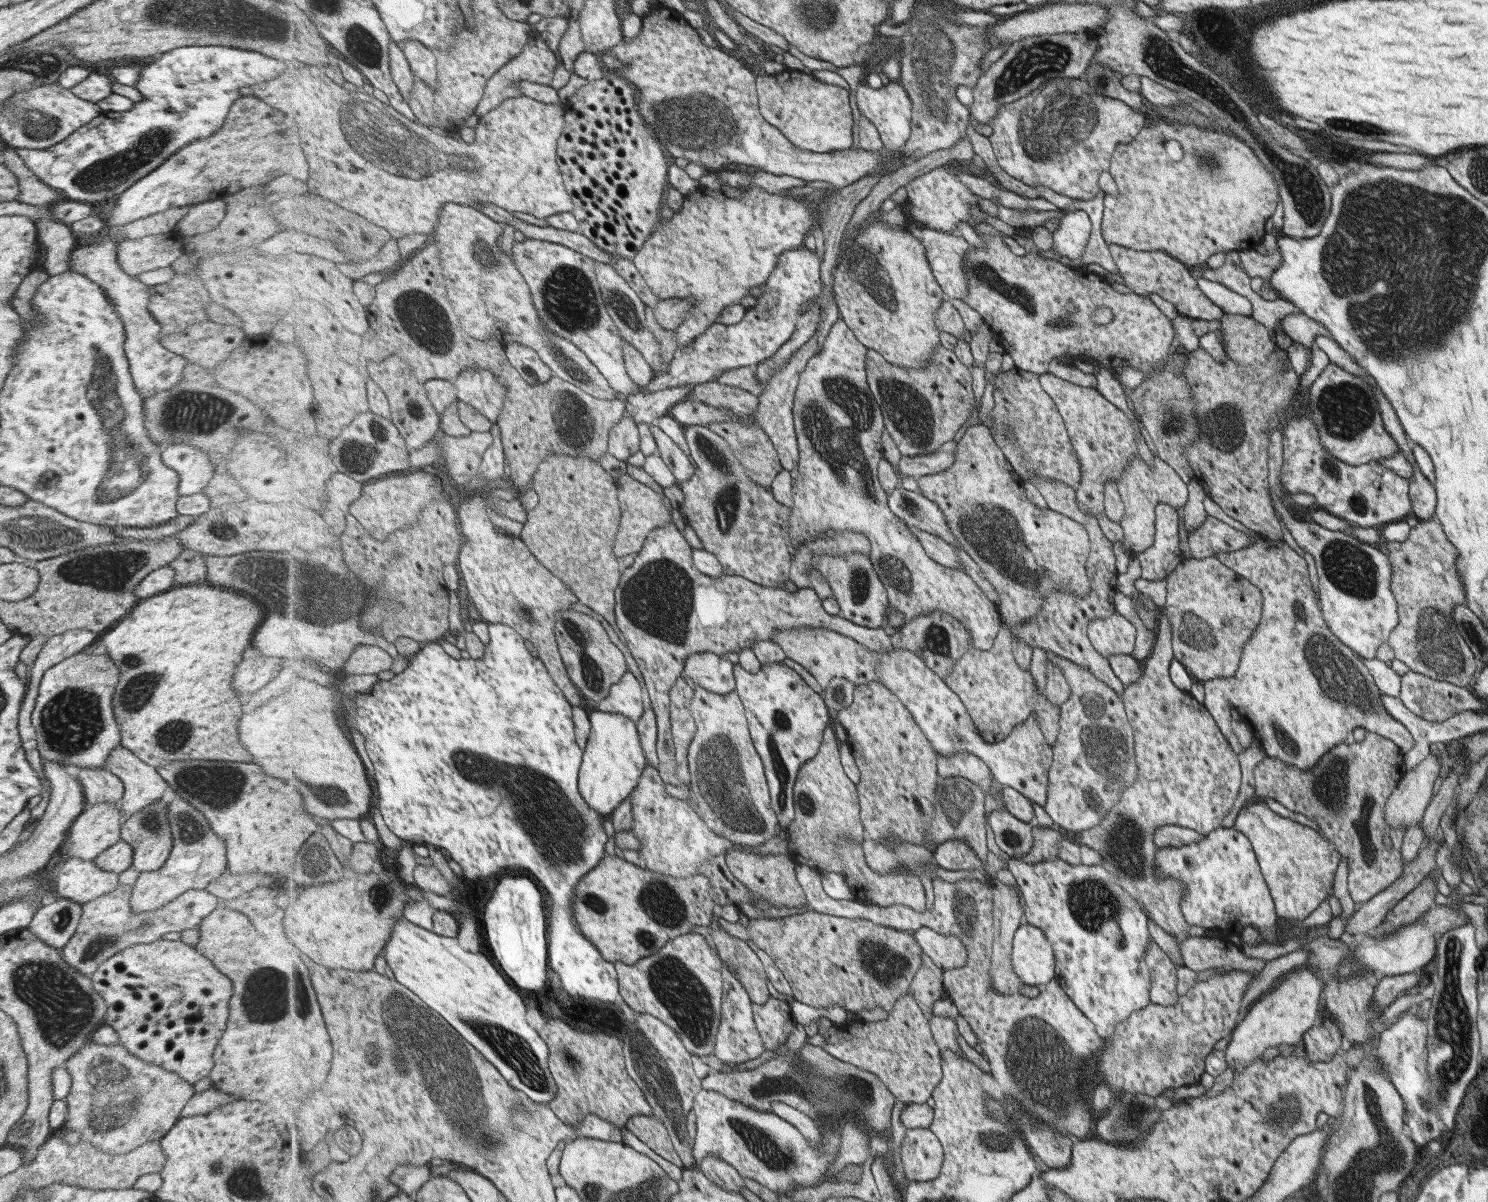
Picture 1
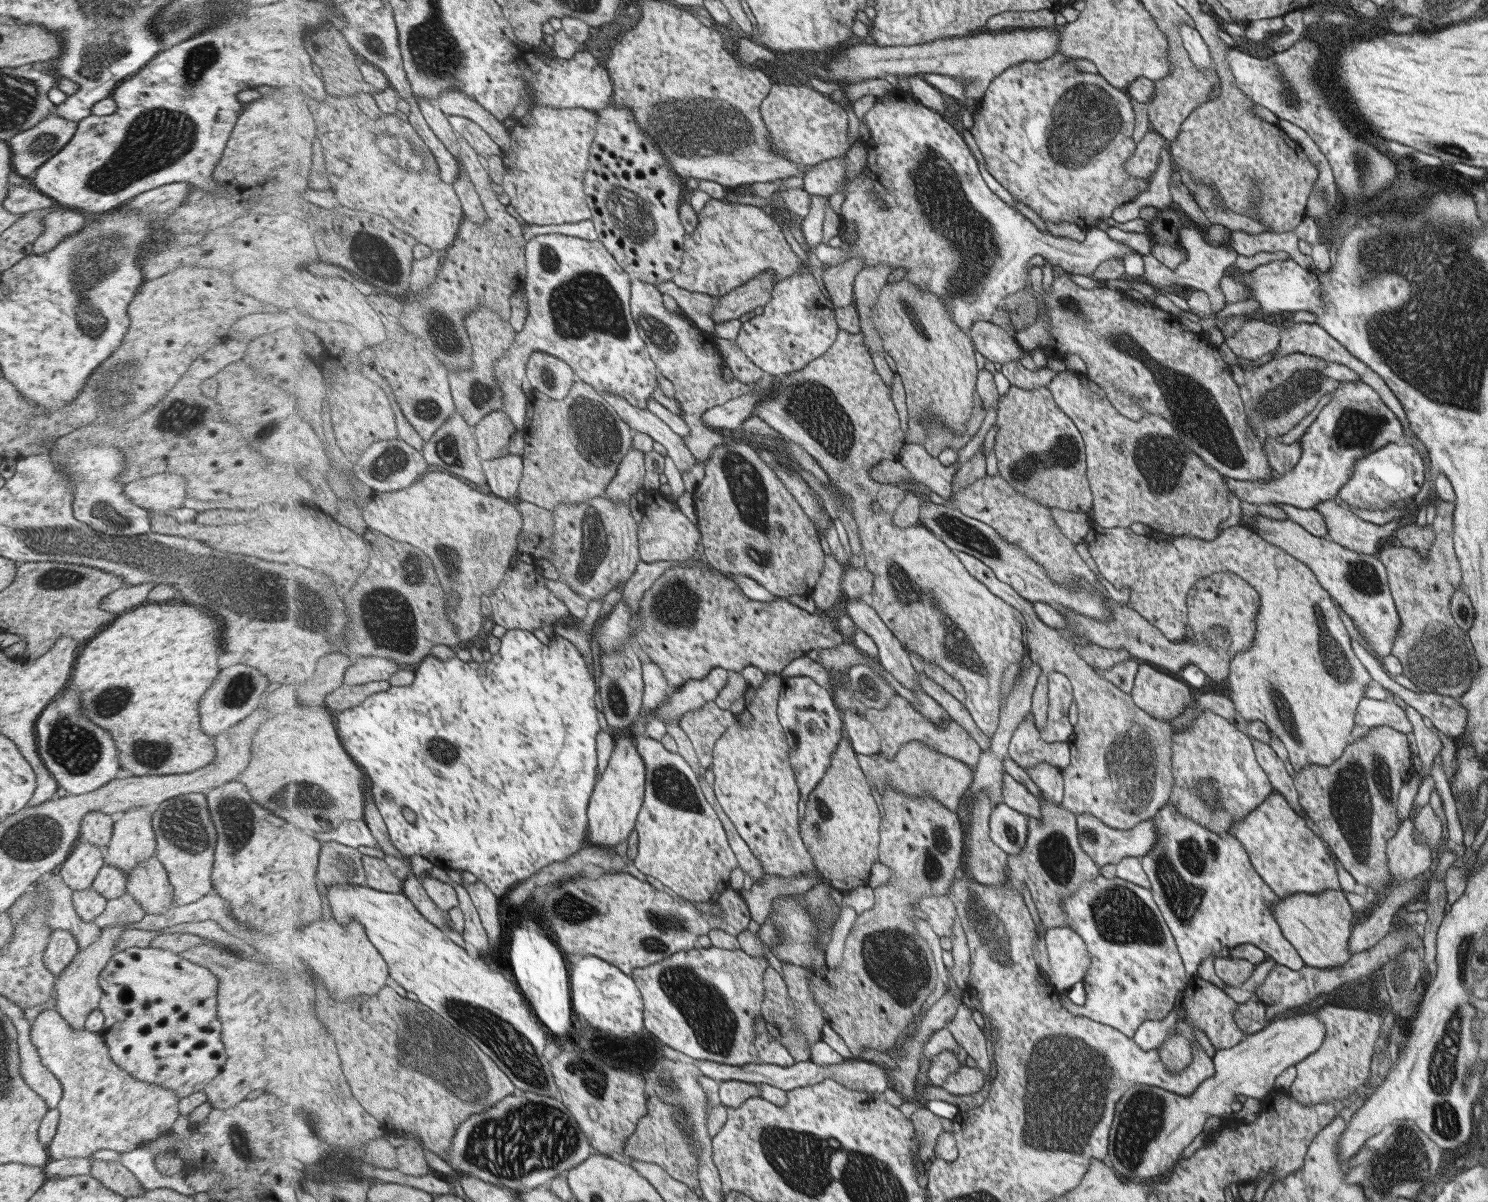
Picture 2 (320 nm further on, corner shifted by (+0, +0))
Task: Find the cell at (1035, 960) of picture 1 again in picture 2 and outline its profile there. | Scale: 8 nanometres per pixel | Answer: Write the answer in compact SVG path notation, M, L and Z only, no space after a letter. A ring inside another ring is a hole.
M1047 928L1045 948L1051 971L1047 973L1055 988L1065 993L1070 986L1082 982L1091 963L1091 956L1084 940L1071 928Z

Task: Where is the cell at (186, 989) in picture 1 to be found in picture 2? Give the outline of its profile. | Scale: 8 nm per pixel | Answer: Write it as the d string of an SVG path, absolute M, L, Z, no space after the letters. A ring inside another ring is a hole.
M131 946L111 955L98 976L101 998L97 1006L104 1018L97 1033L104 1040L111 1062L135 1080L172 1090L179 1099L202 1090L226 1061L219 1040L217 983L211 971L164 948Z

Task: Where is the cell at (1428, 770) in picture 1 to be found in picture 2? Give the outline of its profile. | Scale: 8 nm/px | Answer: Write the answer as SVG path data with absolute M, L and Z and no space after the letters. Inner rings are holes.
M1406 819L1398 825L1395 834L1387 839L1385 854L1391 875L1389 887L1428 873L1431 848L1415 841L1412 826L1413 823Z

